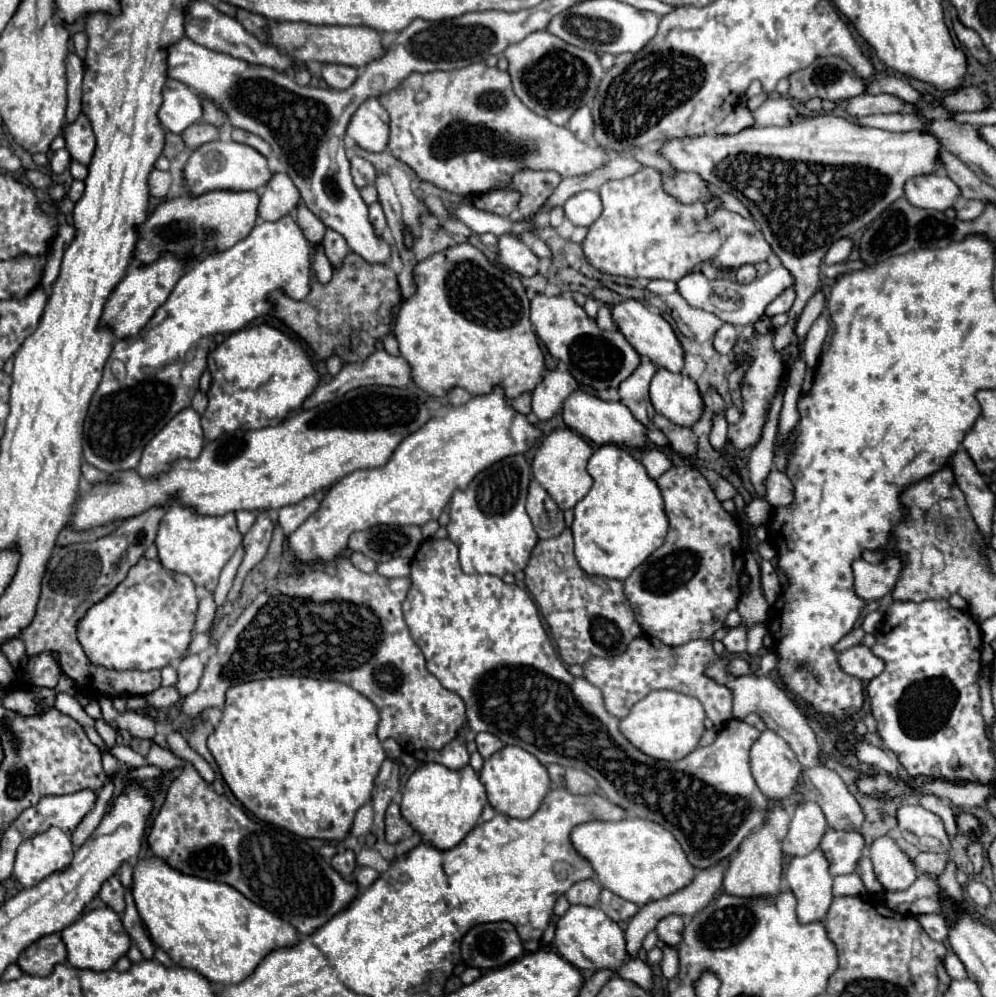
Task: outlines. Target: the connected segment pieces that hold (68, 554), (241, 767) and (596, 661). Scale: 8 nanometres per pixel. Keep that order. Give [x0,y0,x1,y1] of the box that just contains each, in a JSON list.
[[21,506,165,700],[207,676,387,842],[585,636,733,728]]

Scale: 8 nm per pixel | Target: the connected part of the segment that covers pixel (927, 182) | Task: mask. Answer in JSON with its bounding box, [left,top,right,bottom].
[905,174,959,210]

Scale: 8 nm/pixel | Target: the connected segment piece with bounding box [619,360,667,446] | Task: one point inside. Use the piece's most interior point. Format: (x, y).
(634, 392)

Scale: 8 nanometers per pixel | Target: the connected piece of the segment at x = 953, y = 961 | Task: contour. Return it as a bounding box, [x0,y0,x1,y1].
[943,952,965,980]

